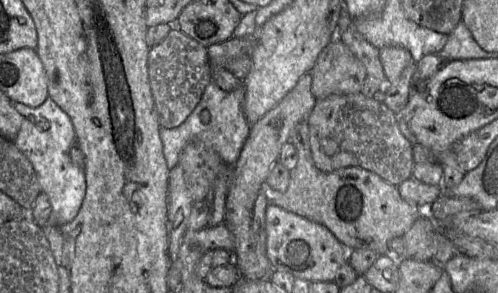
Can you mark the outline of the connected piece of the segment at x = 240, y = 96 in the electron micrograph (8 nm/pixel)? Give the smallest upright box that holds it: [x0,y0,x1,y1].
[160,81,251,170]

